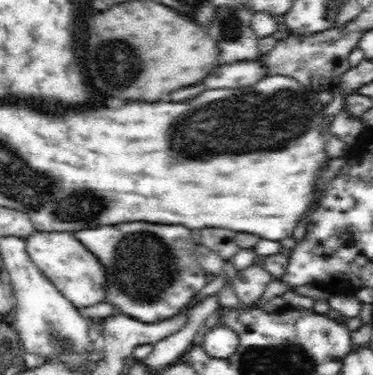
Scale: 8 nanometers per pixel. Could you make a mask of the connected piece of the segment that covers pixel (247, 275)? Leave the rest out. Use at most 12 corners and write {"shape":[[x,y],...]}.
{"shape":[[248,266],[228,278],[242,307],[261,299],[271,274]]}

